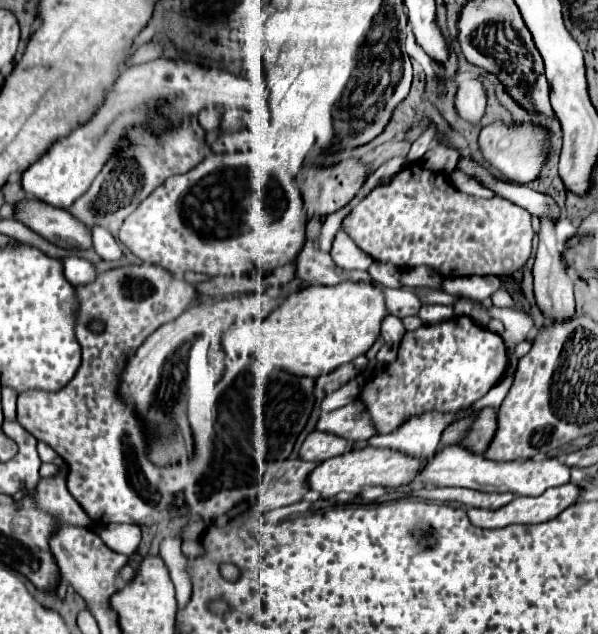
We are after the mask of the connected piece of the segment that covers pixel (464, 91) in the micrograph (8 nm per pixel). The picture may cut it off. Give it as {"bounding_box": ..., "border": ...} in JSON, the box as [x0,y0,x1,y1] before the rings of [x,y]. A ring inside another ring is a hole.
{"bounding_box":[456,78,486,120],"border":[[[466,78],[458,86],[456,94],[458,114],[464,116],[466,120],[480,120],[484,114],[484,104],[486,104],[484,84],[478,78]]]}

